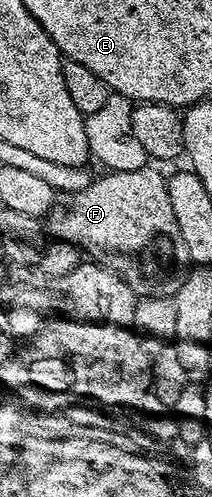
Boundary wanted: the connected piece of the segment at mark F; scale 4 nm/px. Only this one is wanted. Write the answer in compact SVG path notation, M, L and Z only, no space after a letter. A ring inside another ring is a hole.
M145 168L138 171L118 171L103 173L102 178L97 177L84 190L80 190L71 195L71 200L62 210L55 209L49 213L46 220L46 230L52 234L53 239L74 244L87 257L90 257L99 266L104 266L107 270L117 274L121 280L130 288L132 294L138 298L172 298L177 294L178 289L182 288L182 284L188 278L190 273L189 254L186 252L185 241L182 240L182 234L178 229L178 222L174 218L174 210L170 205L170 196L167 184L167 177L161 175L156 170Z

